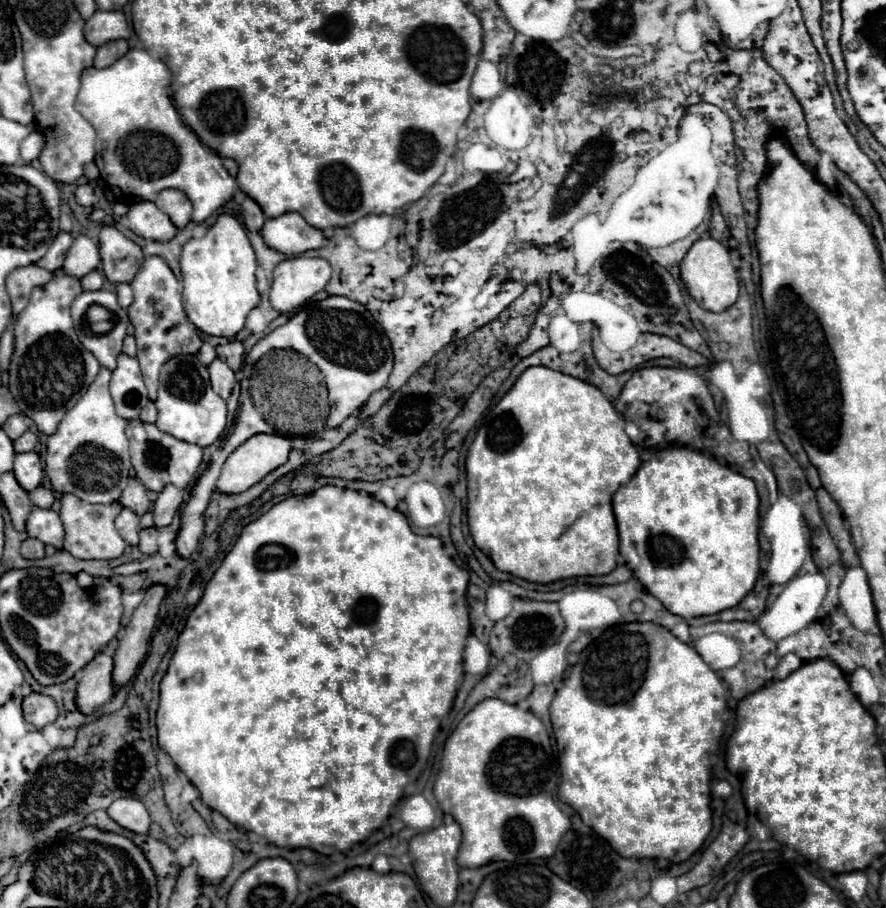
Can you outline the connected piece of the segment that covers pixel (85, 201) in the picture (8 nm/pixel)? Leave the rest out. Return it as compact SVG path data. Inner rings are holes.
M83 184L83 186L77 186L75 190L75 198L81 206L95 206L97 204L97 196L93 192L93 188L89 184Z

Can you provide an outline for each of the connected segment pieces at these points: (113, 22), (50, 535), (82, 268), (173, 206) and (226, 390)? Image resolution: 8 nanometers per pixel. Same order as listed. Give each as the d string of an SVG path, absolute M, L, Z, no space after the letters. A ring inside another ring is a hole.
M97 10L85 22L85 38L93 46L103 46L111 40L129 38L129 26L123 12L103 12Z
M35 506L27 518L27 534L39 538L43 544L55 550L63 550L65 530L59 520L59 514L53 510L43 510Z
M77 236L69 254L67 254L67 258L65 258L63 270L71 276L83 278L89 272L97 270L99 264L101 264L101 256L99 256L97 244L87 236Z
M167 188L167 190L161 190L157 194L157 200L155 200L157 208L161 212L165 212L171 222L177 226L177 228L183 228L187 226L187 222L191 220L191 212L193 212L193 206L191 206L191 200L177 188Z
M215 358L211 364L209 364L209 376L211 376L211 386L213 390L223 398L227 400L233 386L235 386L235 374L233 370L219 358Z

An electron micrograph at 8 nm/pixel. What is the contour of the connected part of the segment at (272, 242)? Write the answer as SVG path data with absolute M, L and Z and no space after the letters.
M287 212L285 216L265 220L261 236L269 248L287 256L297 256L305 250L321 248L325 242L323 232L307 224L299 212Z

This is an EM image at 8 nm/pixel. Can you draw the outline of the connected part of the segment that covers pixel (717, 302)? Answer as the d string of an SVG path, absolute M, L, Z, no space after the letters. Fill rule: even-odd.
M711 236L699 238L689 248L685 258L681 260L681 280L687 292L691 294L691 298L699 306L711 312L723 312L725 308L733 306L739 294L739 276L737 276L737 268L729 260L729 250L721 242L713 240Z

